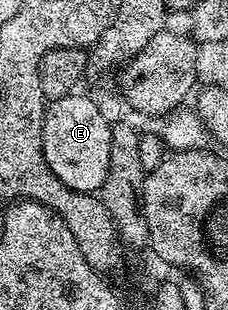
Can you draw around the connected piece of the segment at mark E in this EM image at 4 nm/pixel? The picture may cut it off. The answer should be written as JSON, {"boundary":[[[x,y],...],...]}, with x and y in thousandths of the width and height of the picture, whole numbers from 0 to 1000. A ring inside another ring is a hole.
{"boundary":[[[250,310],[197,345],[184,484],[219,548],[307,613],[434,623],[482,548],[491,400],[386,310]]]}

